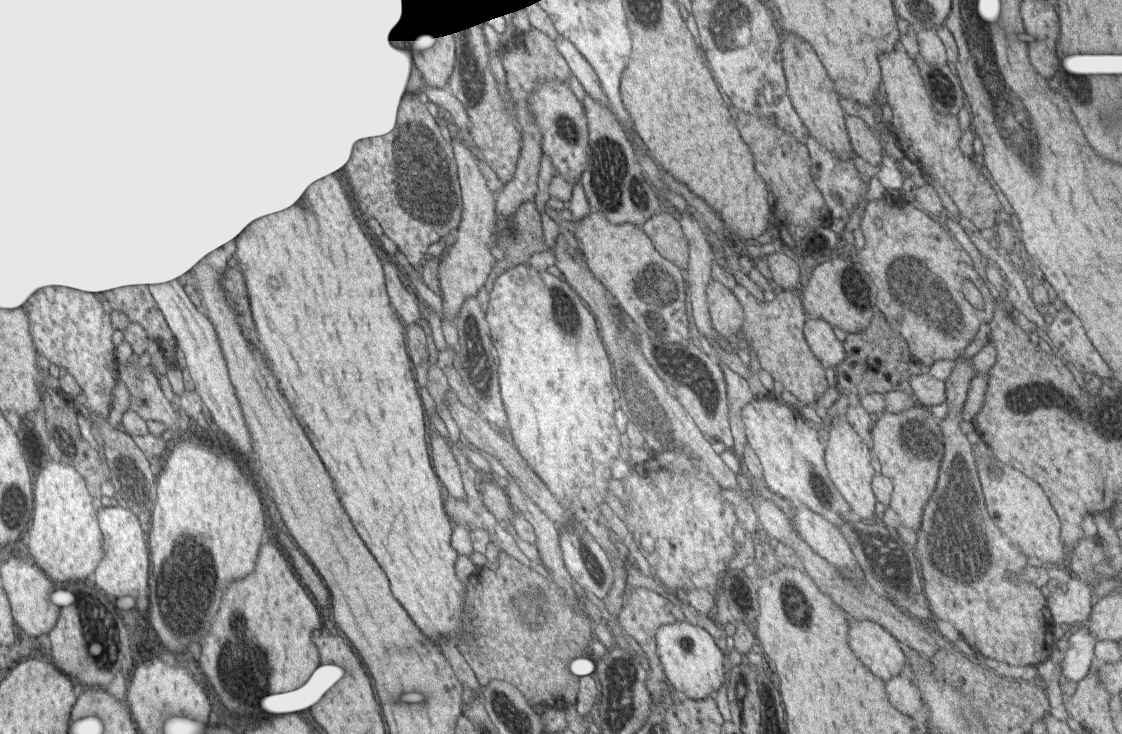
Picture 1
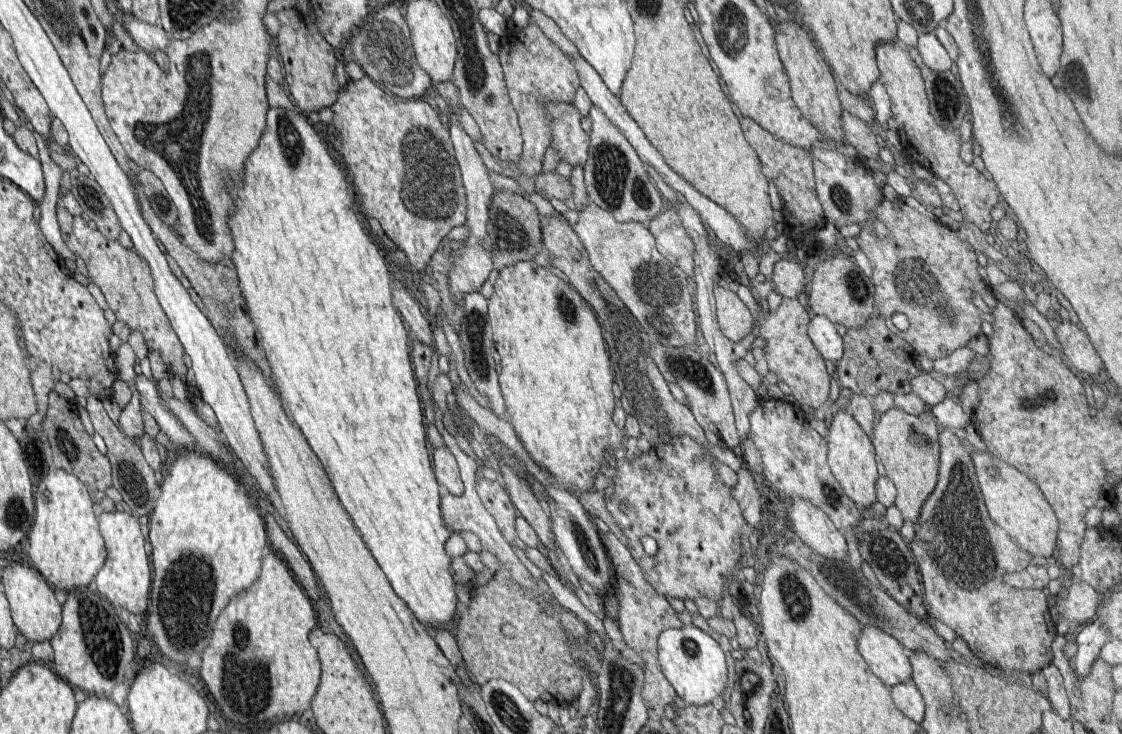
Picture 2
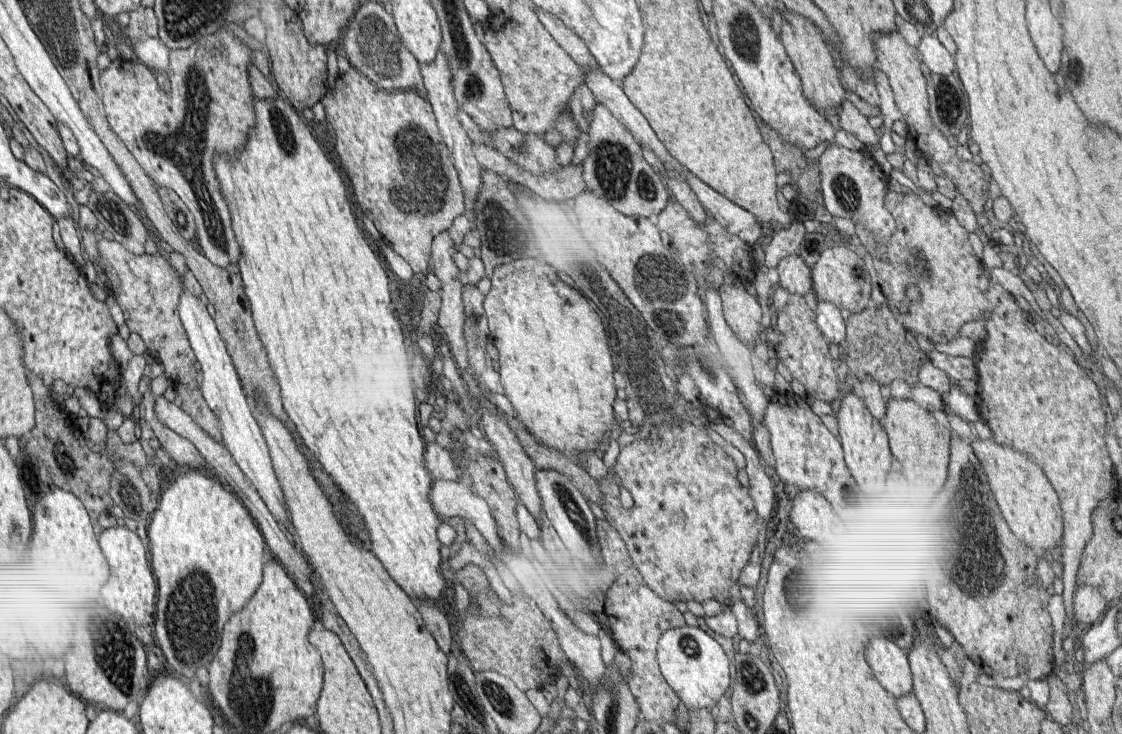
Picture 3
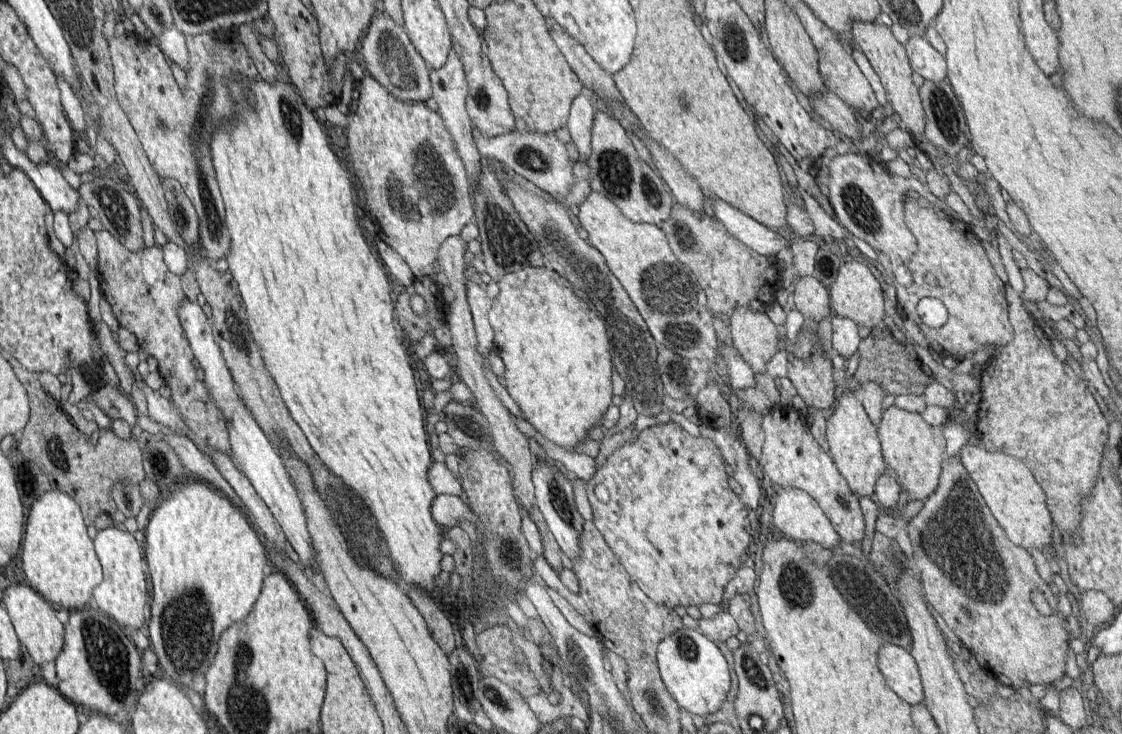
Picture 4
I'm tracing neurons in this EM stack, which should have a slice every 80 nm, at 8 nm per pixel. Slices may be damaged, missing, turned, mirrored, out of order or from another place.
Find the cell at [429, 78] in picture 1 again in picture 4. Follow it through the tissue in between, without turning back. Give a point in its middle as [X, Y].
[423, 20]

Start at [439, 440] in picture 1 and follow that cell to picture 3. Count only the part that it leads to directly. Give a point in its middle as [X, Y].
[442, 464]

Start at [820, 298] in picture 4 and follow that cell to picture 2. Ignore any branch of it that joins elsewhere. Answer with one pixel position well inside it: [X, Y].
[789, 279]

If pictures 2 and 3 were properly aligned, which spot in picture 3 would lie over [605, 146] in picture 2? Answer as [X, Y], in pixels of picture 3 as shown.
[605, 139]

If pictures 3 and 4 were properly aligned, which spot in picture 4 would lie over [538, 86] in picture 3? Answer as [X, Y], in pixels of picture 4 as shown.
[537, 92]

